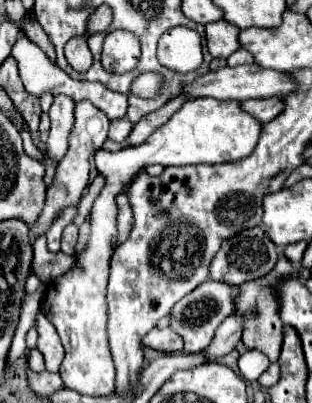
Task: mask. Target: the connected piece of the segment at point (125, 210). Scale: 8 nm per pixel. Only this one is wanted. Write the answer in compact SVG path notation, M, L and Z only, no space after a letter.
M120 193L118 201L118 243L124 243L128 239L128 233L132 231L132 207L128 205L126 193Z

